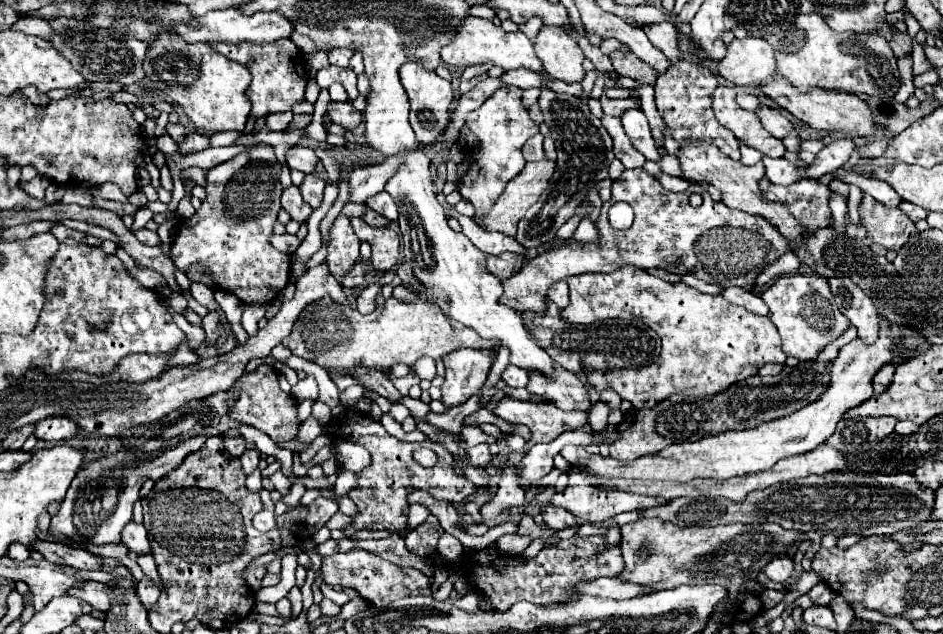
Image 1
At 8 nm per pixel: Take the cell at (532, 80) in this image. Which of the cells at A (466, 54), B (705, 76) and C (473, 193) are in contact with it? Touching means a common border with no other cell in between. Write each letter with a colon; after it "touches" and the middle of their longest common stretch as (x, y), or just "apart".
A: touches (523, 68)
B: apart
C: touches (515, 85)

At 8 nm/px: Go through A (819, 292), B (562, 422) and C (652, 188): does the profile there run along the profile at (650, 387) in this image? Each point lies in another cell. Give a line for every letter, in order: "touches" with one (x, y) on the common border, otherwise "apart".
A: touches (778, 335)
B: apart
C: touches (606, 272)

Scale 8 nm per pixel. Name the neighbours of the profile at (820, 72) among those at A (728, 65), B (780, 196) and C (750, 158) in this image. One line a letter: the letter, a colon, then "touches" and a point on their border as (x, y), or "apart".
A: touches (774, 54)
B: apart
C: apart

